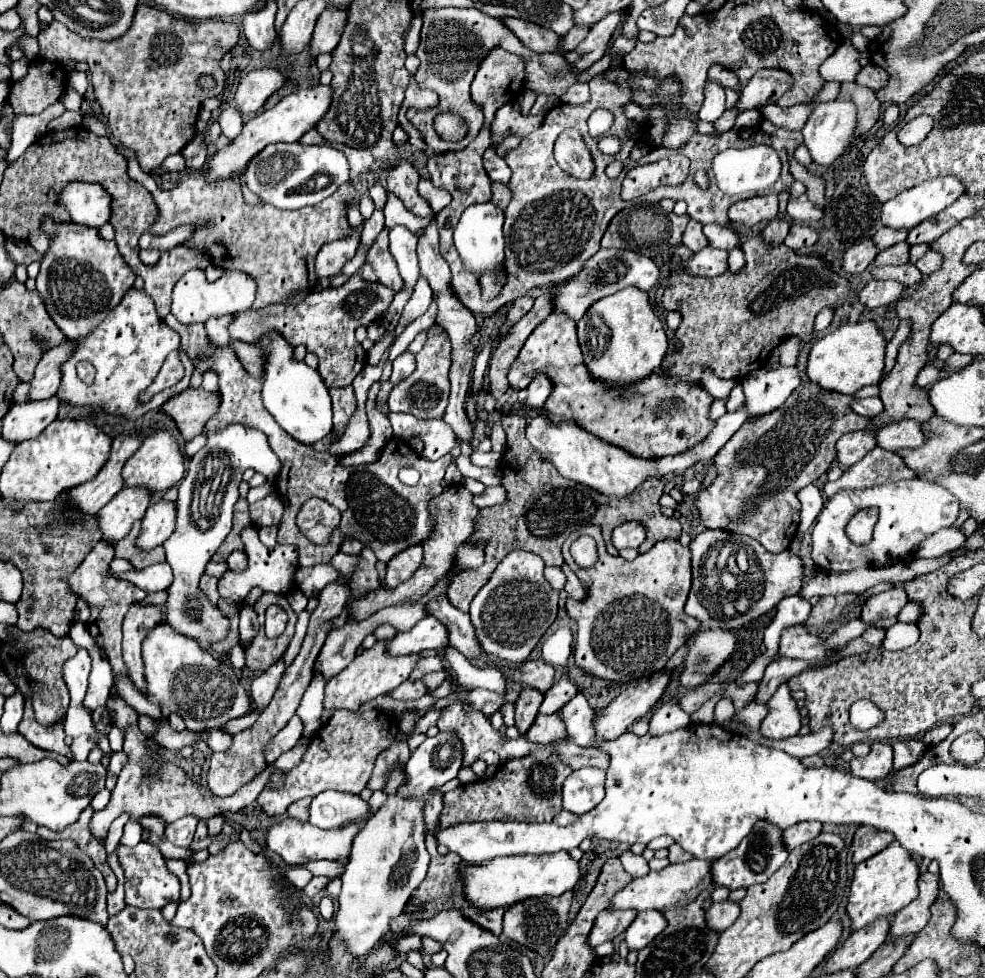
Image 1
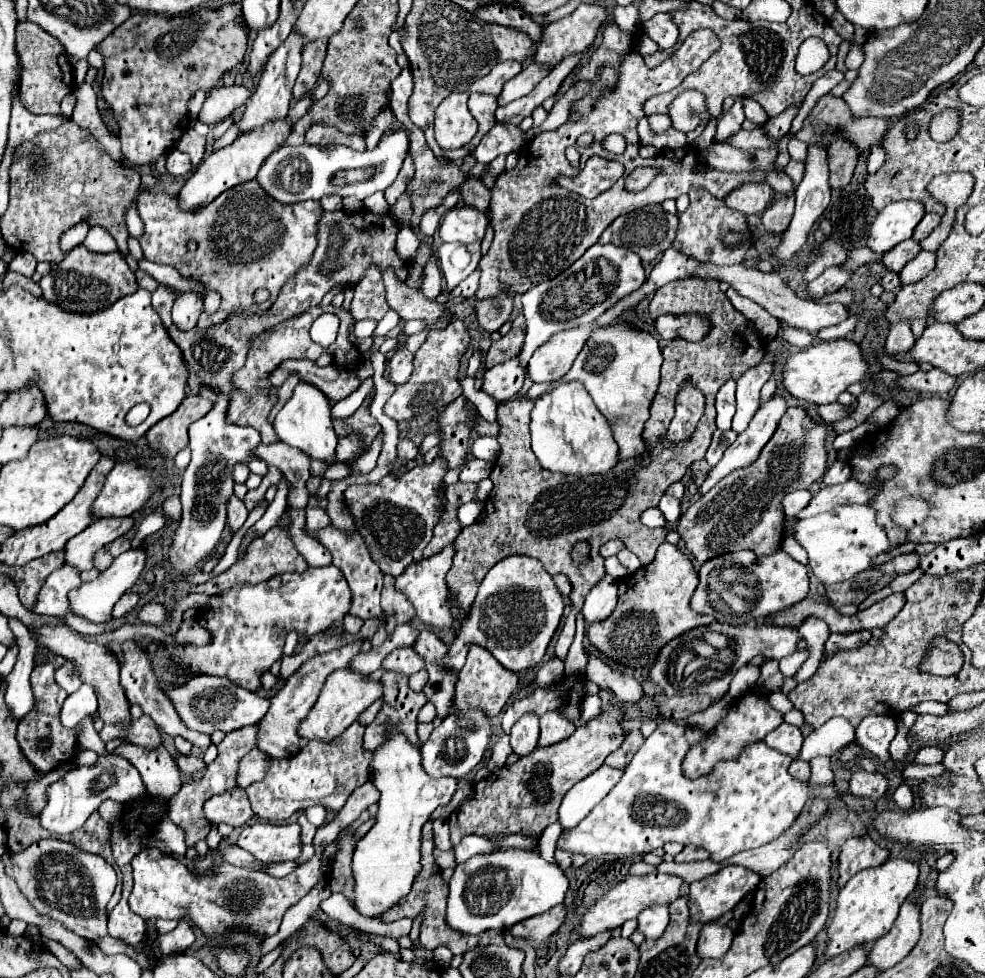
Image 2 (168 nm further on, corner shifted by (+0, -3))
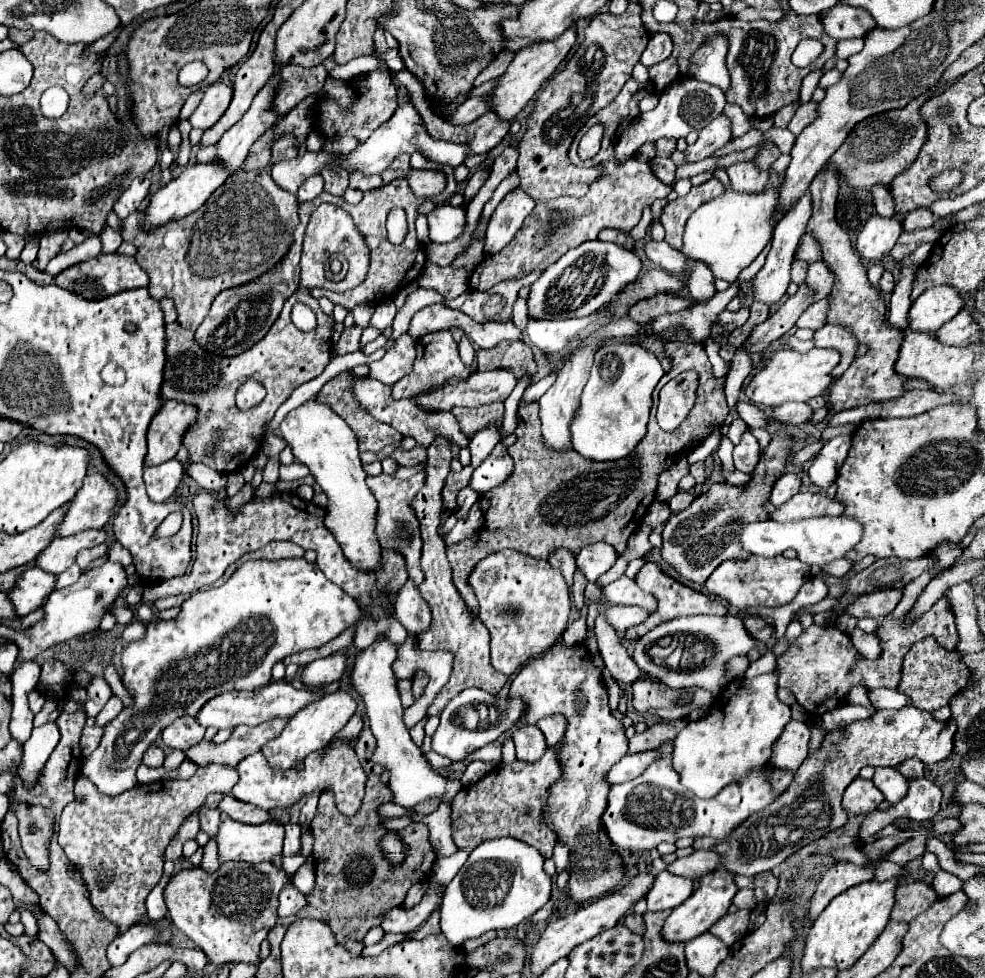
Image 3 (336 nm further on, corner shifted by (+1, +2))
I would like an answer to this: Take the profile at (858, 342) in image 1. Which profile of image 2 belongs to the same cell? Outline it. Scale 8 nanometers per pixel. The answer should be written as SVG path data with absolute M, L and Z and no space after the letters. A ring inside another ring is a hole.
M838 338L830 342L818 342L816 346L808 346L796 354L790 354L784 362L784 388L810 404L832 404L838 396L850 386L866 378L870 370L868 360L864 358L862 346L848 338Z

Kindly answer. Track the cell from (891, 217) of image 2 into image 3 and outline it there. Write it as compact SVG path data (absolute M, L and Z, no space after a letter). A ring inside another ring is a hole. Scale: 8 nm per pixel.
M873 215L865 223L861 233L857 235L855 249L857 249L859 257L863 257L867 261L883 259L897 243L901 231L903 231L903 227L901 227L901 221L897 217L883 219L879 215Z

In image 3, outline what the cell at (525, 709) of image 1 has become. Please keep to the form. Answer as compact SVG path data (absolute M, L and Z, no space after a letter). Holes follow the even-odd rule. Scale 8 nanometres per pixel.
M523 725L515 729L513 743L517 747L517 759L519 761L539 761L547 749L543 733L535 725Z

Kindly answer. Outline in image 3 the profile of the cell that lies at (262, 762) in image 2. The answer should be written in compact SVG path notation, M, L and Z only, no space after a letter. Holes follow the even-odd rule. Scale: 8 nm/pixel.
M207 765L199 767L197 773L187 781L155 781L149 785L135 785L133 789L109 797L97 791L97 787L83 775L75 783L75 801L71 801L59 819L59 845L65 849L67 859L79 869L83 885L89 891L89 901L109 921L117 923L119 933L133 927L141 915L147 913L145 897L159 883L163 871L163 851L169 841L177 835L181 821L189 817L197 807L205 803L209 793L229 793L237 783L235 767Z

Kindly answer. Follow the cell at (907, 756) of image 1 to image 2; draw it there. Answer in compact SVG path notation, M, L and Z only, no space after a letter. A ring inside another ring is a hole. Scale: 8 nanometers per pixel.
M908 762L904 768L902 768L902 778L904 780L928 780L928 778L936 778L936 776L942 776L942 770L944 766L940 764L918 764L918 762Z

